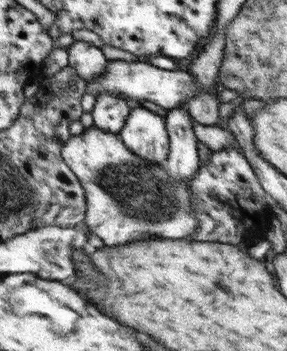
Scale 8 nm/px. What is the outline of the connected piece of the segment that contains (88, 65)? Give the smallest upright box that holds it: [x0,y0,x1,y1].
[67,41,110,82]

